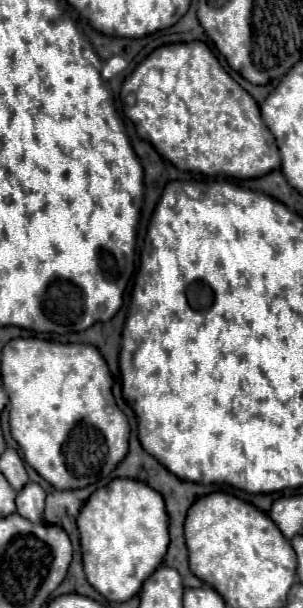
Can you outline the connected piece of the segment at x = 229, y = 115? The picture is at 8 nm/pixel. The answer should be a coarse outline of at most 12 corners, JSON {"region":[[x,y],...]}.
{"region":[[202,41],[154,49],[120,99],[180,171],[280,167],[256,101]]}

